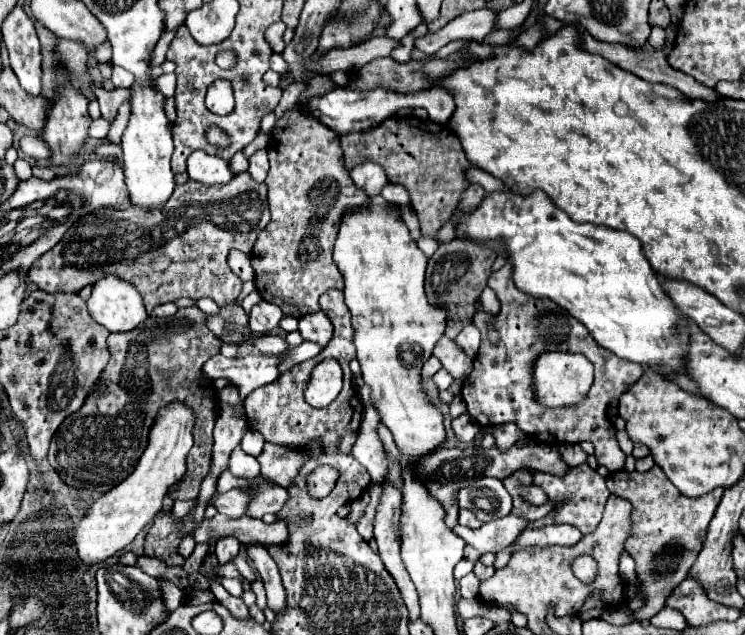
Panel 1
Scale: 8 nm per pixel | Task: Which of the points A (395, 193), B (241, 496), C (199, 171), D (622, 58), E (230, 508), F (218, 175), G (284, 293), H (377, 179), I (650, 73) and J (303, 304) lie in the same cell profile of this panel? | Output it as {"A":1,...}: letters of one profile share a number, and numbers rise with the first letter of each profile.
{"A":1,"B":2,"C":3,"D":4,"E":2,"F":3,"G":5,"H":6,"I":4,"J":5}

